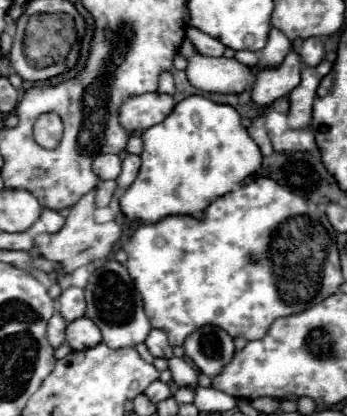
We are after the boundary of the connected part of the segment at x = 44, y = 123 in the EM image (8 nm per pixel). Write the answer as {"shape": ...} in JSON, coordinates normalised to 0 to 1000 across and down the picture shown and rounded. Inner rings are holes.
{"shape":[[[153,272],[118,276],[118,286],[107,286],[101,310],[95,310],[107,344],[118,353],[130,353],[130,358],[164,353],[164,344],[176,339],[176,315],[182,315],[176,281],[170,276],[153,276]]]}

